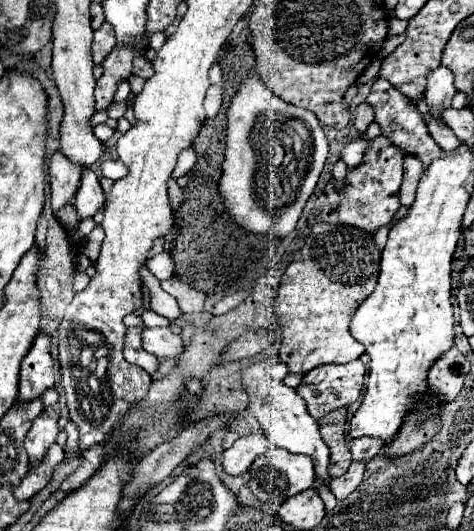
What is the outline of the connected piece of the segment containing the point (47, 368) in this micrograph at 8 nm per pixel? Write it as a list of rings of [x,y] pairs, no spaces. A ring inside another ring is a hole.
[[[39,334],[33,340],[31,350],[25,354],[25,358],[21,362],[17,404],[25,404],[35,398],[41,398],[43,392],[55,384],[53,358],[51,358],[49,348],[51,348],[49,336]]]

